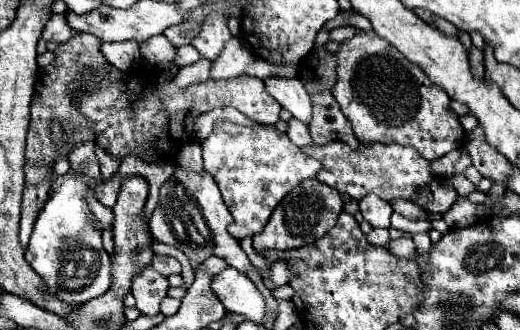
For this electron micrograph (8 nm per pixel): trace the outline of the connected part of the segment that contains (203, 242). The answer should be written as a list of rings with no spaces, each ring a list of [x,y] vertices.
[[[175,168],[173,178],[169,178],[161,186],[159,206],[155,208],[155,212],[149,220],[149,228],[157,242],[179,248],[189,258],[193,268],[197,268],[209,256],[219,256],[219,258],[225,258],[225,262],[231,268],[237,268],[239,272],[255,270],[253,264],[249,262],[247,254],[241,250],[239,240],[235,240],[227,232],[227,226],[231,222],[233,222],[231,212],[227,210],[227,206],[221,198],[221,192],[219,192],[217,184],[213,182],[211,174],[207,174],[207,172],[197,174],[191,170]]]

